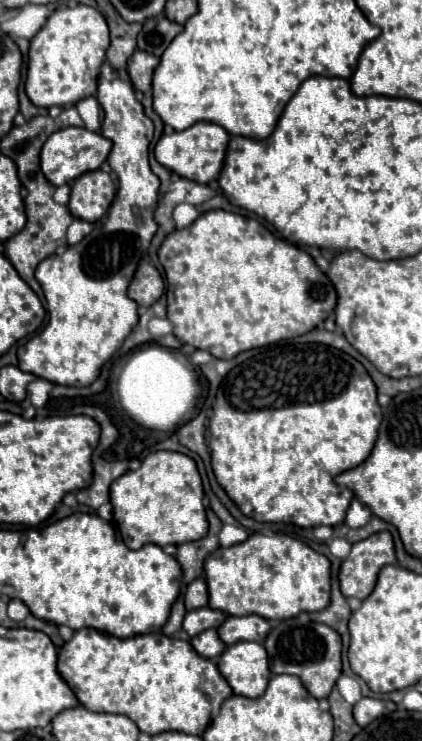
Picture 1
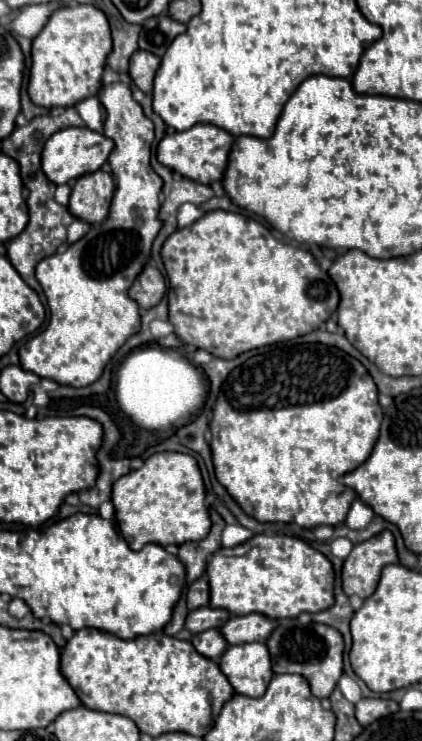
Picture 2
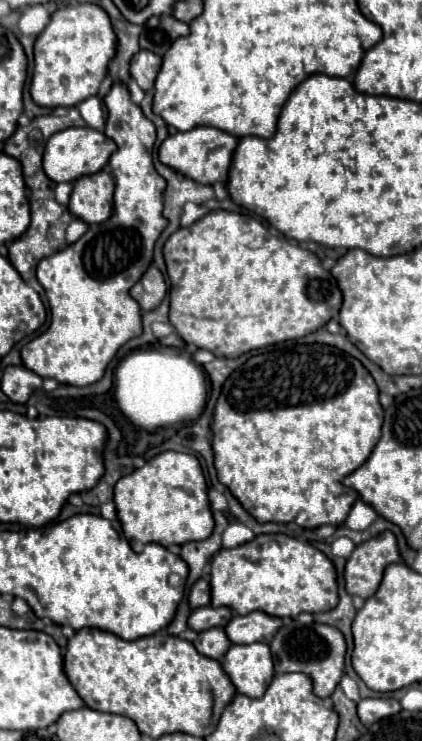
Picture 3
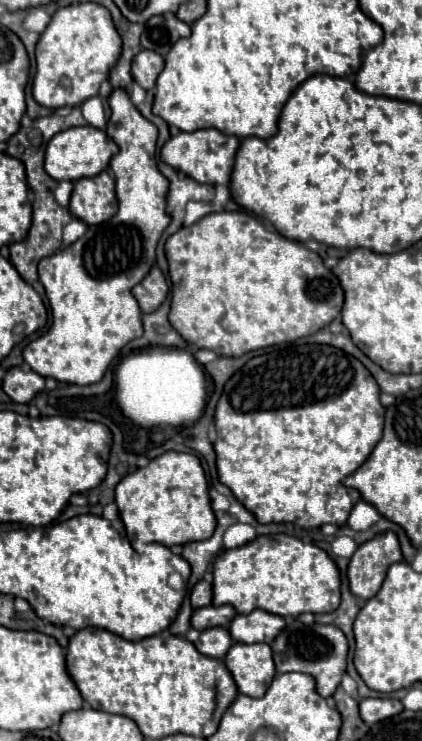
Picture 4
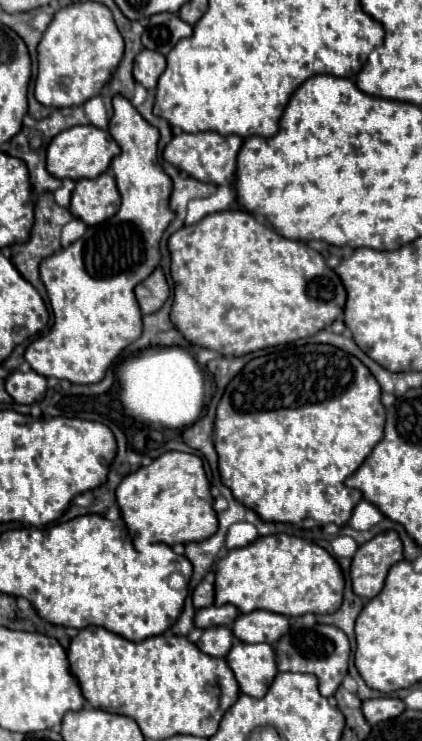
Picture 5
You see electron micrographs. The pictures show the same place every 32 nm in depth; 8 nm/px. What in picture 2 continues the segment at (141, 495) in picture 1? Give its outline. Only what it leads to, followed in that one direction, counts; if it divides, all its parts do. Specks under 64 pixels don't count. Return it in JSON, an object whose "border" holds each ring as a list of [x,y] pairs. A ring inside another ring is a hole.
{"border":[[[180,452],[152,454],[142,468],[116,480],[112,488],[116,522],[132,550],[140,550],[148,542],[160,546],[180,546],[208,536],[212,520],[208,516],[208,508],[204,506],[204,498],[206,488],[196,458]]]}

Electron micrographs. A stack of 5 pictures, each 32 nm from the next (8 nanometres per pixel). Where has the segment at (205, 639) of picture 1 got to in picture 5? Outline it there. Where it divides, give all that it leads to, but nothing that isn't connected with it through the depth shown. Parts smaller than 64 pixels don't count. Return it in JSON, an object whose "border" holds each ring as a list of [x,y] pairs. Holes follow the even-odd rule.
{"border":[[[206,628],[202,638],[198,640],[198,648],[208,654],[208,656],[216,656],[216,658],[224,658],[230,648],[234,644],[234,634],[232,634],[232,628]]]}

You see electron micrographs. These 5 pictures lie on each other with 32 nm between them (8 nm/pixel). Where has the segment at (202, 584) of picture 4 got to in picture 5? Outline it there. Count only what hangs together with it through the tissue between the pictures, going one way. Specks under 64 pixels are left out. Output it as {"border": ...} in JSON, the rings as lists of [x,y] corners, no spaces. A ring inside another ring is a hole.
{"border":[[[208,578],[202,580],[202,582],[198,584],[198,588],[194,590],[192,600],[194,600],[194,606],[196,606],[196,608],[212,606],[212,604],[214,604],[214,582],[208,580]]]}

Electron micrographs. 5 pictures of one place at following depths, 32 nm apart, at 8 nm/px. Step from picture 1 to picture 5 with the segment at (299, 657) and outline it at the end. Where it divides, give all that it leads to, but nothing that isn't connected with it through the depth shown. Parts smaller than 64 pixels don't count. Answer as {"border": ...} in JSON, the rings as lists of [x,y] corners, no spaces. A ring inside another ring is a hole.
{"border":[[[292,624],[288,634],[284,634],[276,642],[276,660],[280,672],[310,672],[316,674],[320,680],[320,694],[332,696],[336,688],[342,684],[344,674],[348,672],[348,658],[350,658],[350,642],[336,626],[316,624],[312,628],[304,628],[300,624]]]}

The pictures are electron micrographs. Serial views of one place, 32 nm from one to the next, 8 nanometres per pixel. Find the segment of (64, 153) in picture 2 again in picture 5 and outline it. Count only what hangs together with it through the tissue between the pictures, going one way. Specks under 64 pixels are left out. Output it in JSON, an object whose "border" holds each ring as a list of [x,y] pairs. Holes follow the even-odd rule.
{"border":[[[92,124],[86,126],[72,126],[64,132],[60,132],[48,146],[46,158],[48,158],[48,172],[56,178],[88,178],[88,176],[100,176],[100,172],[106,172],[112,158],[120,154],[120,146],[114,142],[114,138],[108,134],[108,130],[96,128]]]}

